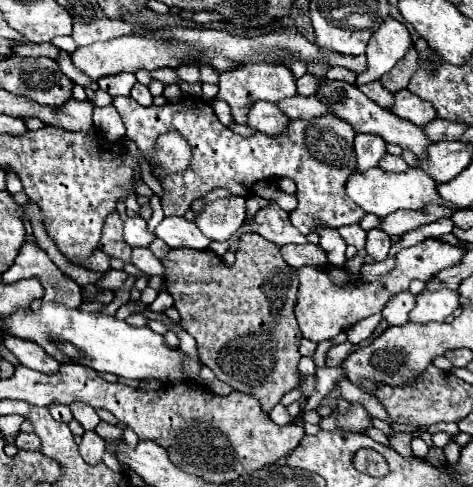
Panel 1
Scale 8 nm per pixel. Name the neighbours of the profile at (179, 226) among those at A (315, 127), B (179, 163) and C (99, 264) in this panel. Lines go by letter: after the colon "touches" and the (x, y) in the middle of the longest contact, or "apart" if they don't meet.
A: touches (174, 215)
B: apart
C: apart

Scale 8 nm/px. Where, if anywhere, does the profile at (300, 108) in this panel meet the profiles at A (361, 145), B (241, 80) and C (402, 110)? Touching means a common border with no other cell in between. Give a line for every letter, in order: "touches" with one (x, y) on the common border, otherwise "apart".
A: apart
B: touches (285, 97)
C: apart

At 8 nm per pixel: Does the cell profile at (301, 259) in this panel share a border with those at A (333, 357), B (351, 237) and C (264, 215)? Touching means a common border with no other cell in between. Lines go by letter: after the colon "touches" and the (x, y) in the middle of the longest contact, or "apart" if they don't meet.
A: apart
B: apart
C: touches (294, 243)

